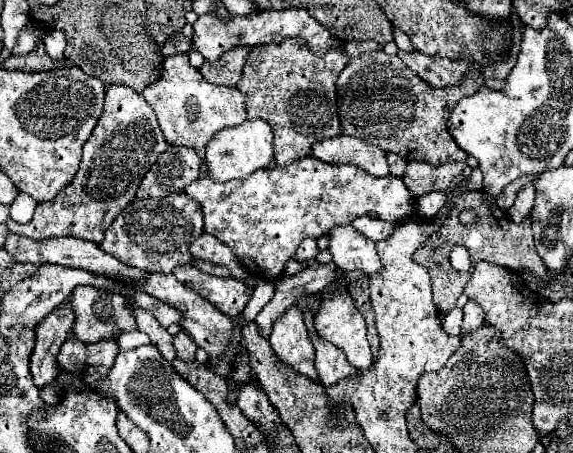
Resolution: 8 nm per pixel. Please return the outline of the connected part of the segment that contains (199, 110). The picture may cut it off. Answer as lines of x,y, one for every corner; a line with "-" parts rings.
187,53
165,57
161,79
141,93
153,107
165,141
171,145
185,145
203,151
207,141
225,127
235,127
247,119
245,97
235,87
211,85
201,77
199,69
189,63

